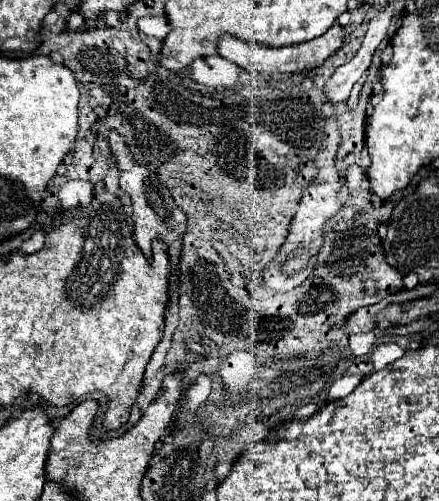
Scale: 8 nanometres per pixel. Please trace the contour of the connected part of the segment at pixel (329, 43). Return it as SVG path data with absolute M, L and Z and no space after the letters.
M336 22L334 26L330 26L322 36L302 42L302 44L294 44L294 46L286 46L286 48L266 48L266 46L258 46L258 44L250 44L232 36L224 36L220 38L218 44L218 54L234 64L238 64L240 68L248 70L248 72L258 72L258 74L302 74L308 70L318 68L326 58L330 58L340 46L344 44L344 32L342 26Z

